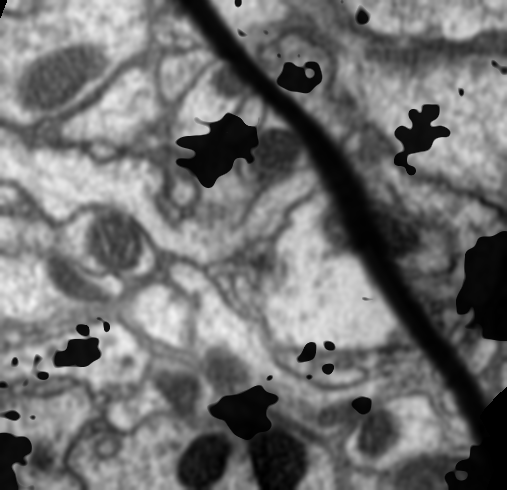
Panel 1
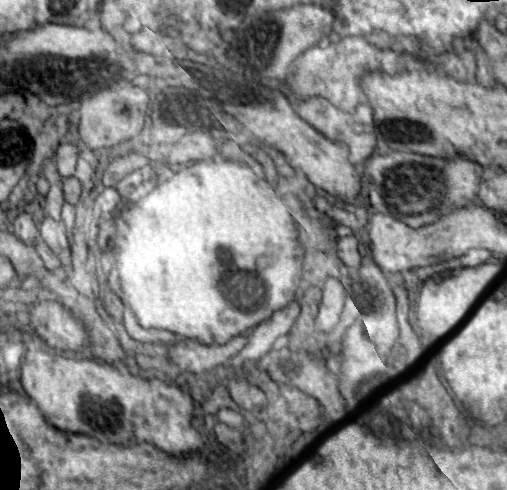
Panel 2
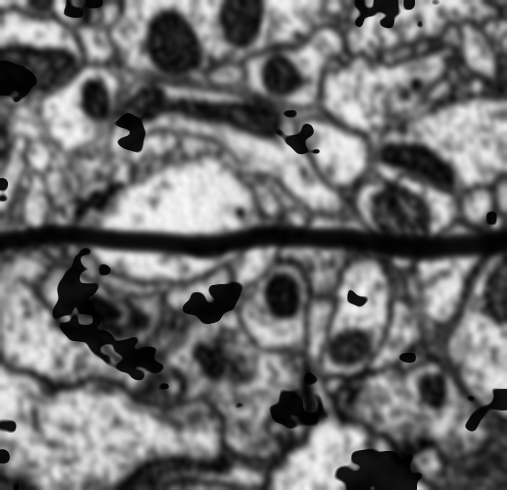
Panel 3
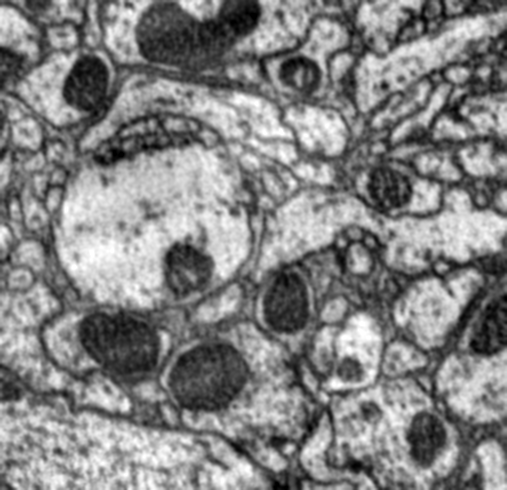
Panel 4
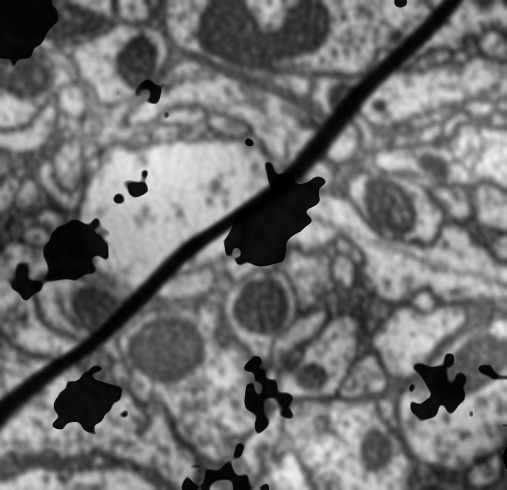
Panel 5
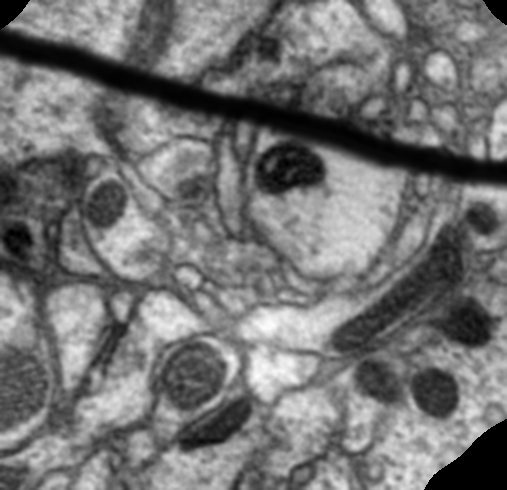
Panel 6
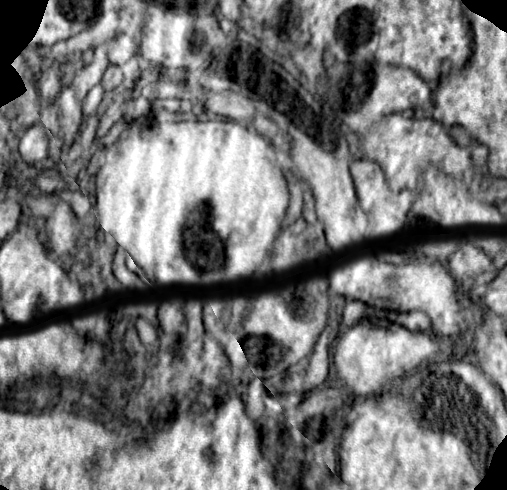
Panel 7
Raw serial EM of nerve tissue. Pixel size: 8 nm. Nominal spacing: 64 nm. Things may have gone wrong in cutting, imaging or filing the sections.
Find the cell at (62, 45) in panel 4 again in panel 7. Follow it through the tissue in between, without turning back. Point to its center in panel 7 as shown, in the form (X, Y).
(231, 4)

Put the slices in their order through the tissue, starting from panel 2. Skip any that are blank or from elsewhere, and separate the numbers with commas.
2, 7, 6, 3, 1, 5, 4

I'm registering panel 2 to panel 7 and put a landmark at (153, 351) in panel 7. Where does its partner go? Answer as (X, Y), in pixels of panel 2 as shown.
(246, 430)

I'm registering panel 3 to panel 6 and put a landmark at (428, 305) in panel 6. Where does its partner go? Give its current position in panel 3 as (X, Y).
(189, 83)

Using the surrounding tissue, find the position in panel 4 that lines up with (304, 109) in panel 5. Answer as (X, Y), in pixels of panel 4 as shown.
(253, 89)

